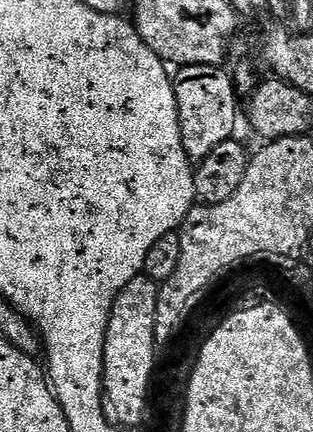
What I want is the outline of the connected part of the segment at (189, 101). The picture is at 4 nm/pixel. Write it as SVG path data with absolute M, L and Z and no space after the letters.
M204 72L202 76L186 78L175 83L175 102L178 108L179 128L182 134L183 149L188 159L202 162L218 145L231 139L238 121L236 115L236 98L238 92L233 79L212 72Z

